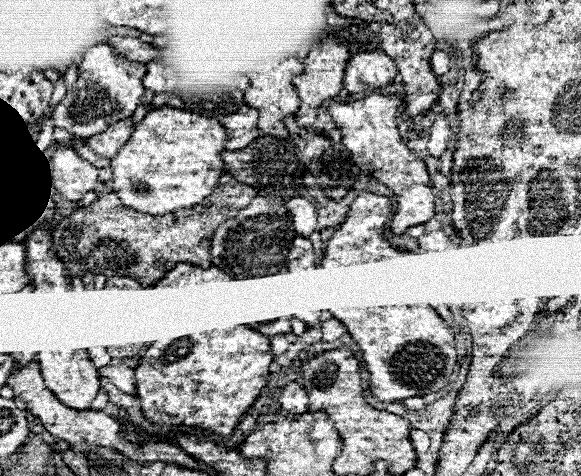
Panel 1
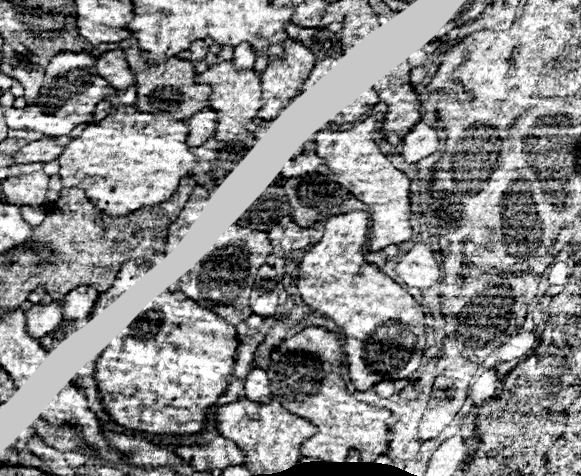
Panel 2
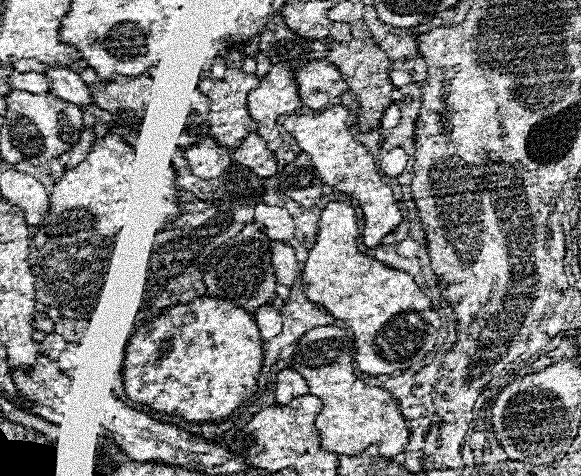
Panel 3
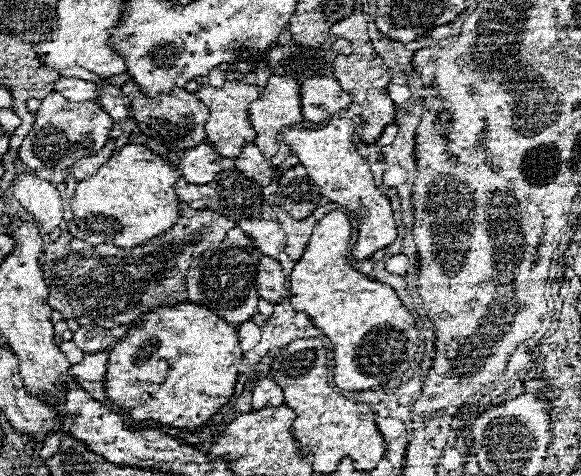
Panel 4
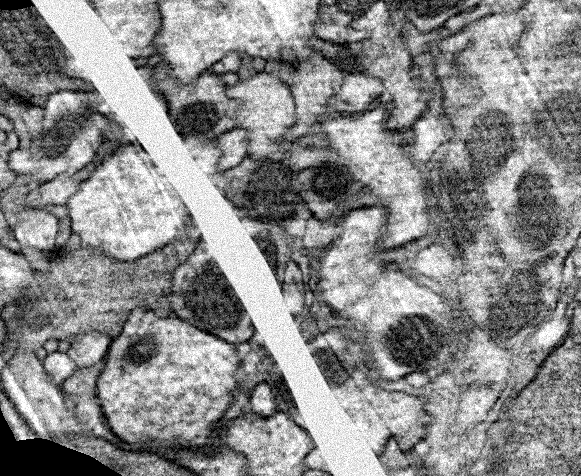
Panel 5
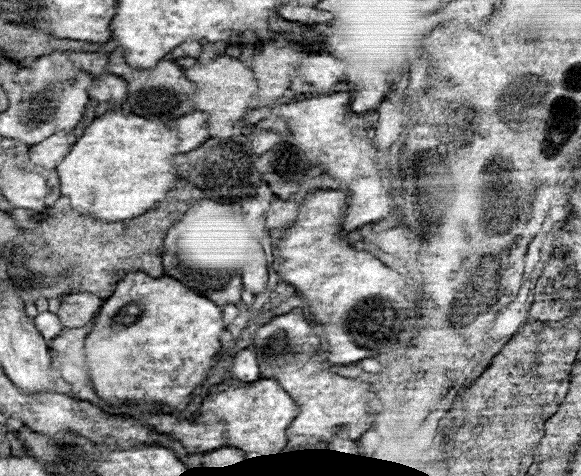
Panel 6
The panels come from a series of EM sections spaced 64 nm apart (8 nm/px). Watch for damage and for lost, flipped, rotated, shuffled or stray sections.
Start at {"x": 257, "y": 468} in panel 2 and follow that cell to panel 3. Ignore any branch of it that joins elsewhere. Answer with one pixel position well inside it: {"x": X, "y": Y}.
{"x": 281, "y": 437}

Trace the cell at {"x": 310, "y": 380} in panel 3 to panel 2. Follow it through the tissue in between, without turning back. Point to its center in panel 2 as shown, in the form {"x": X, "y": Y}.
{"x": 306, "y": 376}

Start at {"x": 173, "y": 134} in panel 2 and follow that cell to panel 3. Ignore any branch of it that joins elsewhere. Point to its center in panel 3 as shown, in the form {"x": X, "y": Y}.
{"x": 111, "y": 190}

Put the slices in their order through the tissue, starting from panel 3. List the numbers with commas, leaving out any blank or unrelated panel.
3, 4, 1, 6, 5, 2

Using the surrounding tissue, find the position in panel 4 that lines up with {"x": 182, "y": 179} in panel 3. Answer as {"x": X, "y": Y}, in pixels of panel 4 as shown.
{"x": 173, "y": 185}

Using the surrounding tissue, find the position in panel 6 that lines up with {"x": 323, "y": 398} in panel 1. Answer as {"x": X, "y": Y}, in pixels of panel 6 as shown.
{"x": 274, "y": 366}

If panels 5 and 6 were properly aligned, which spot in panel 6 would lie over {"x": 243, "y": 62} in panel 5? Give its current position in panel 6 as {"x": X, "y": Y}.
{"x": 203, "y": 47}

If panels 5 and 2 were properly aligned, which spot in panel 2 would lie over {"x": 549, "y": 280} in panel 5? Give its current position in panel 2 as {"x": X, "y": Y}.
{"x": 523, "y": 295}

